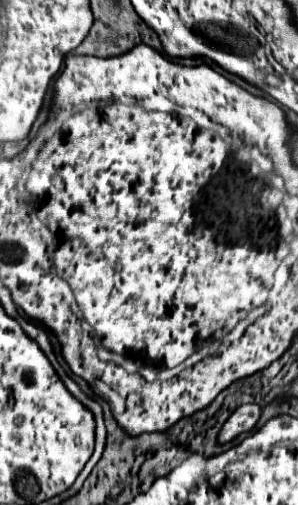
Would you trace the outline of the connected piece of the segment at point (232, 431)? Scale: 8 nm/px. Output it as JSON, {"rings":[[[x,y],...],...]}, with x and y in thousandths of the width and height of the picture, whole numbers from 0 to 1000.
{"rings":[[[812,802],[799,806],[772,830],[745,842],[738,857],[732,857],[732,877],[765,877],[779,869],[792,869],[805,857],[826,857],[826,853],[846,853],[859,834],[872,826],[872,806],[866,802]]]}

